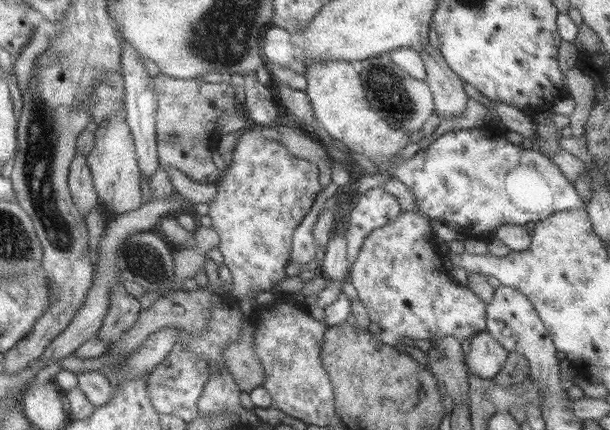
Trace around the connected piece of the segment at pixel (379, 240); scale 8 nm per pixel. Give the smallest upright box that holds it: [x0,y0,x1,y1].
[349,210,486,346]

